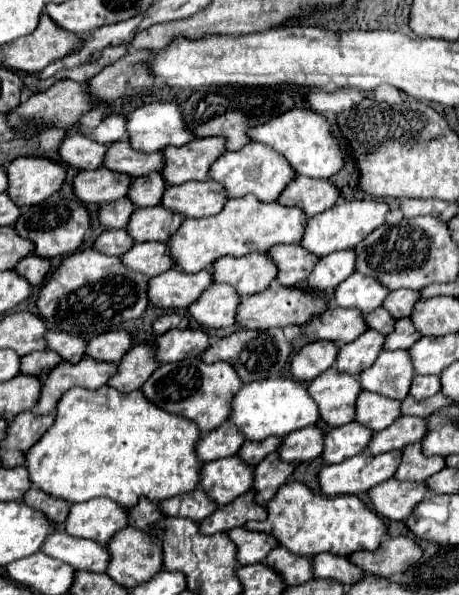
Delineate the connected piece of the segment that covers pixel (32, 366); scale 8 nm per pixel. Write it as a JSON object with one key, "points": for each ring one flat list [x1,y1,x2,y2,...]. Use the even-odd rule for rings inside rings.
{"points":[[50,349,48,351,34,351,34,353,28,353,22,357,22,373,44,377,62,361,64,359,58,357,56,351,50,351]]}

